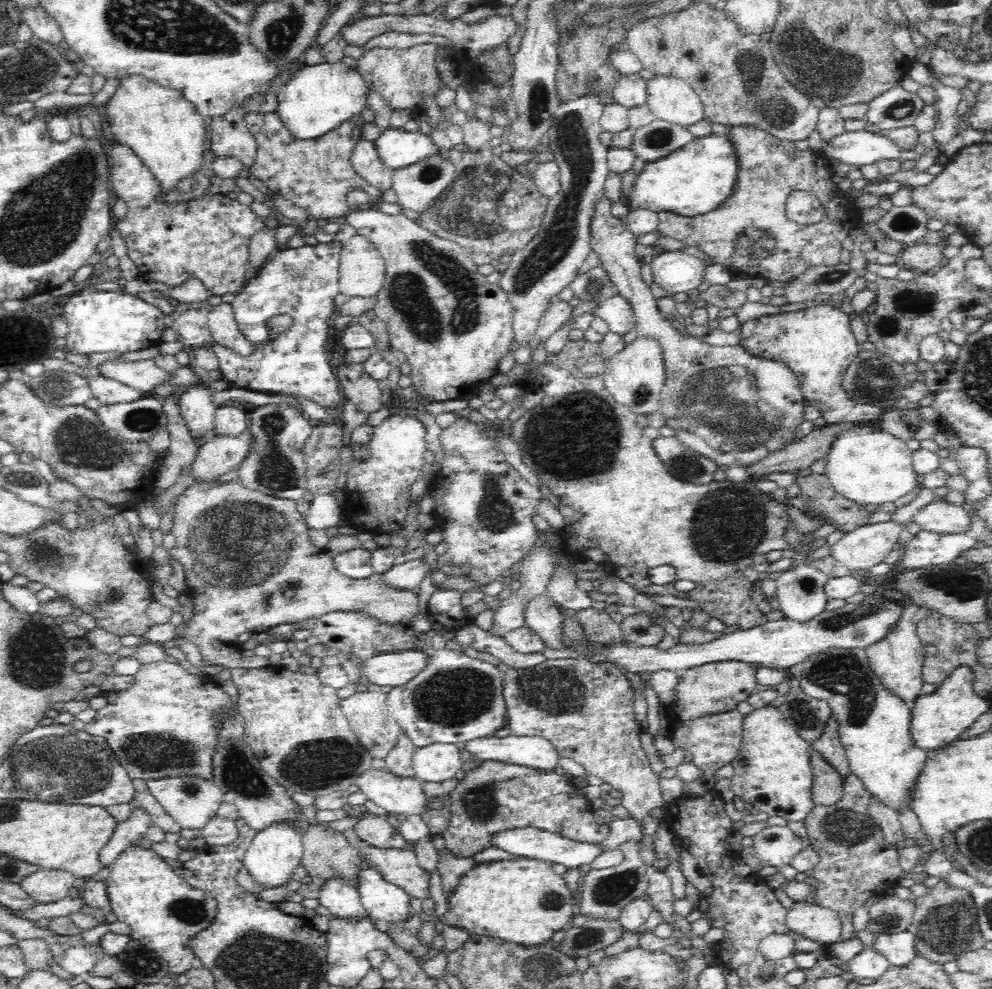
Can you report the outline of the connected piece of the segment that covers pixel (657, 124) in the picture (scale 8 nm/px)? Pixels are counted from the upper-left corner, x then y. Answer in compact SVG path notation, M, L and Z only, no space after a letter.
M654 119L651 124L633 129L634 141L628 150L646 165L656 164L670 158L674 153L692 144L695 137L686 128Z

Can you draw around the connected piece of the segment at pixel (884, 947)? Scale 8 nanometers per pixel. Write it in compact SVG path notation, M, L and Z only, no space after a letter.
M908 929L898 934L877 934L868 947L886 957L891 965L906 964L916 952L914 934Z

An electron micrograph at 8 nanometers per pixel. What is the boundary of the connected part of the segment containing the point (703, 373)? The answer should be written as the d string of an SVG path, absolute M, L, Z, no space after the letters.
M600 200L596 218L591 224L591 247L599 254L600 261L610 273L617 294L632 308L637 336L654 340L660 345L665 382L658 412L666 418L665 425L675 429L676 437L688 448L711 458L723 468L758 462L768 452L774 452L794 439L792 430L804 421L806 406L796 375L780 362L749 355L740 345L713 346L675 328L674 321L660 312L651 286L641 278L641 259L638 259L634 251L636 235L627 229L624 220L618 220L611 214L611 208L608 200Z

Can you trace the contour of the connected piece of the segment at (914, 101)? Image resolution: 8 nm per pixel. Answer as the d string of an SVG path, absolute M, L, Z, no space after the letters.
M901 84L877 96L866 105L864 120L880 130L894 130L913 125L924 101Z

